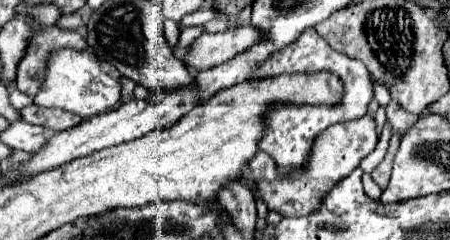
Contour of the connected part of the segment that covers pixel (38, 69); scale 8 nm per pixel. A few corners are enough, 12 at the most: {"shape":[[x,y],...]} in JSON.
{"shape":[[47,27],[29,41],[17,89],[39,93],[47,59],[63,47],[85,51],[79,33]]}

